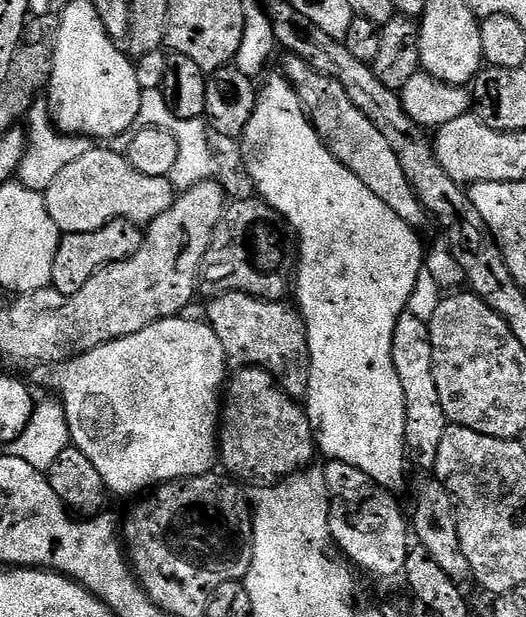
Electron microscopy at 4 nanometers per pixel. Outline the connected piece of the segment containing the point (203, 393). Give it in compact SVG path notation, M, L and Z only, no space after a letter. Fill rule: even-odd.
M179 316L172 317L170 319L159 320L158 322L152 323L150 326L146 327L146 329L138 331L137 334L127 335L126 338L122 339L111 340L110 343L103 344L100 347L95 347L94 350L83 352L82 355L78 355L74 359L65 360L62 363L46 364L46 370L44 370L44 374L40 376L40 382L36 386L37 389L48 390L49 388L54 388L56 390L60 390L60 393L58 394L60 401L64 406L64 413L67 416L69 439L76 442L76 446L80 448L82 452L86 454L87 458L90 459L90 462L93 462L94 466L97 467L98 474L101 474L102 476L105 489L111 493L114 491L118 494L132 494L142 489L142 491L145 491L146 489L149 489L158 483L169 483L171 481L184 479L186 477L207 475L213 469L211 468L212 462L213 464L215 463L218 454L218 427L220 409L219 398L221 397L221 390L223 389L225 380L228 376L228 369L226 370L226 366L228 367L228 359L225 354L225 348L222 346L221 339L214 334L214 330L211 328L211 325L202 320L200 322L198 320L190 320L186 317L187 316Z

